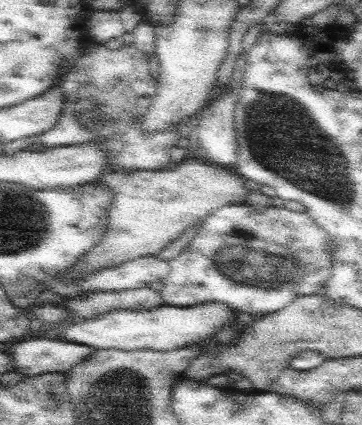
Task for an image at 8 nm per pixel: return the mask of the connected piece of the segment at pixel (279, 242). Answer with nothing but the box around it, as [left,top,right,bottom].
[160,202,331,316]

